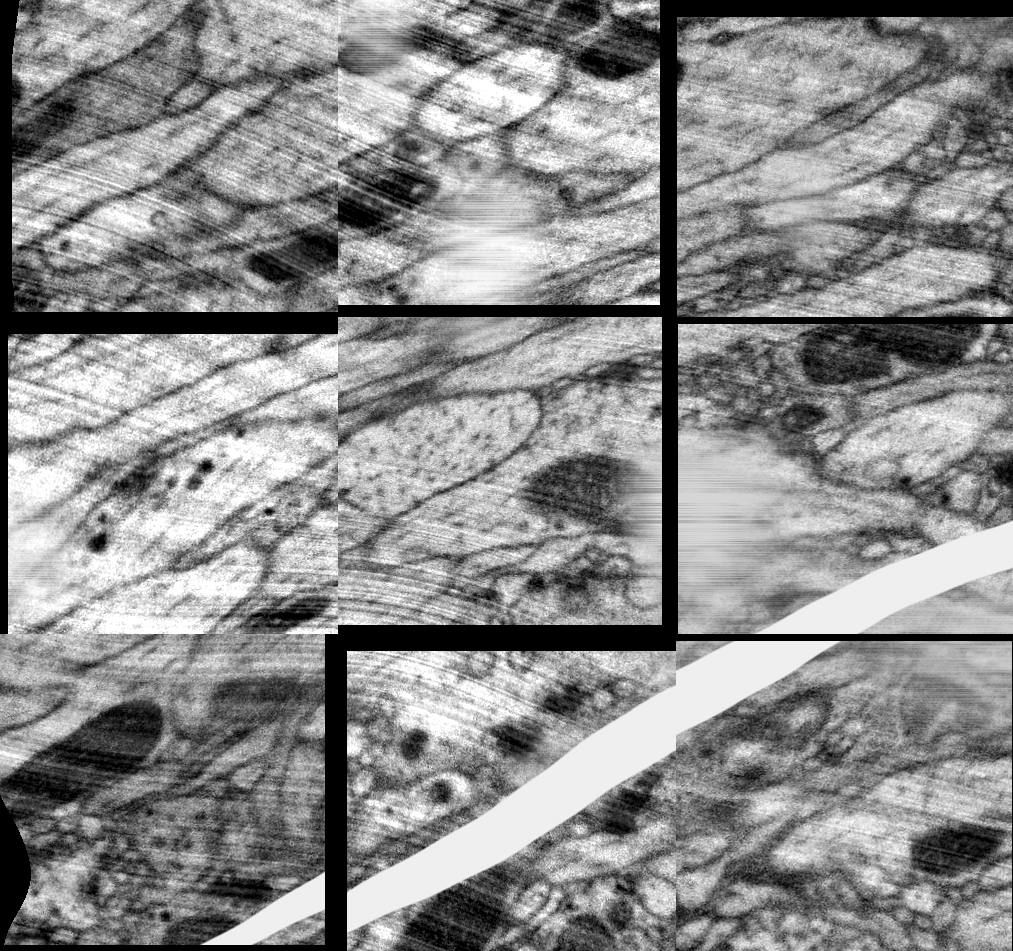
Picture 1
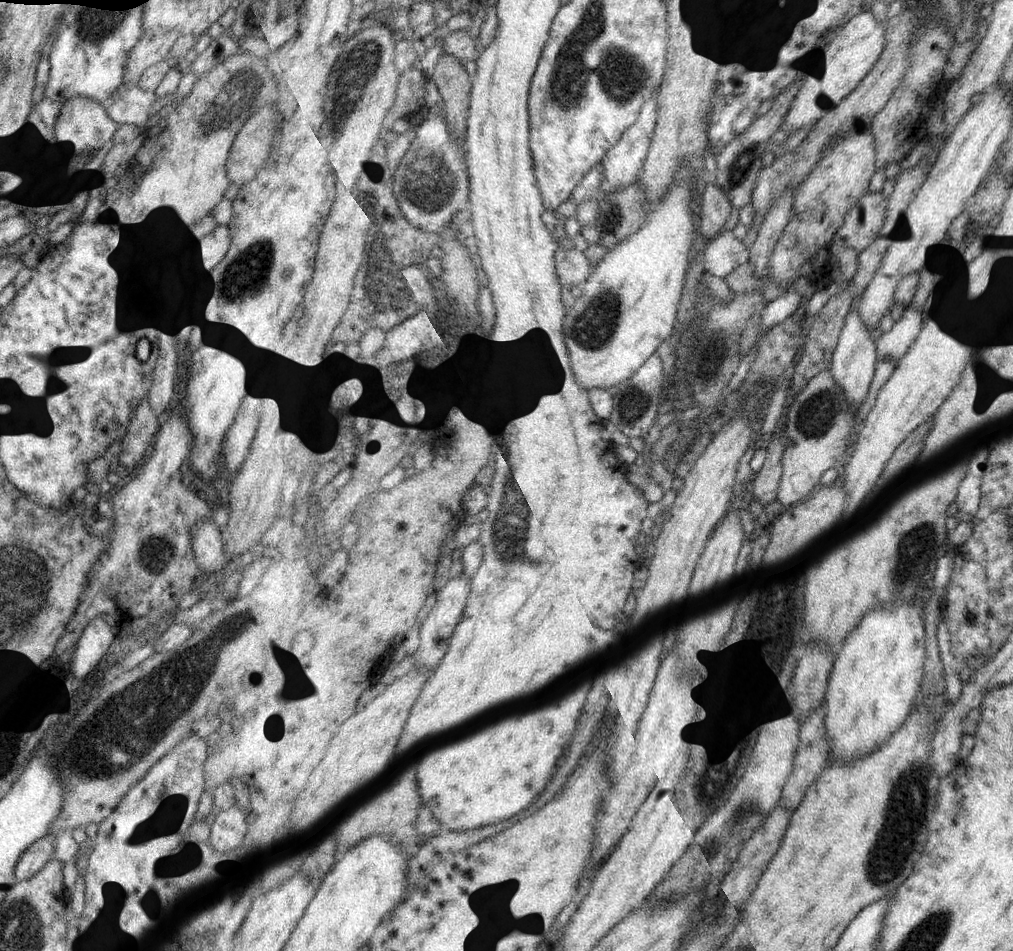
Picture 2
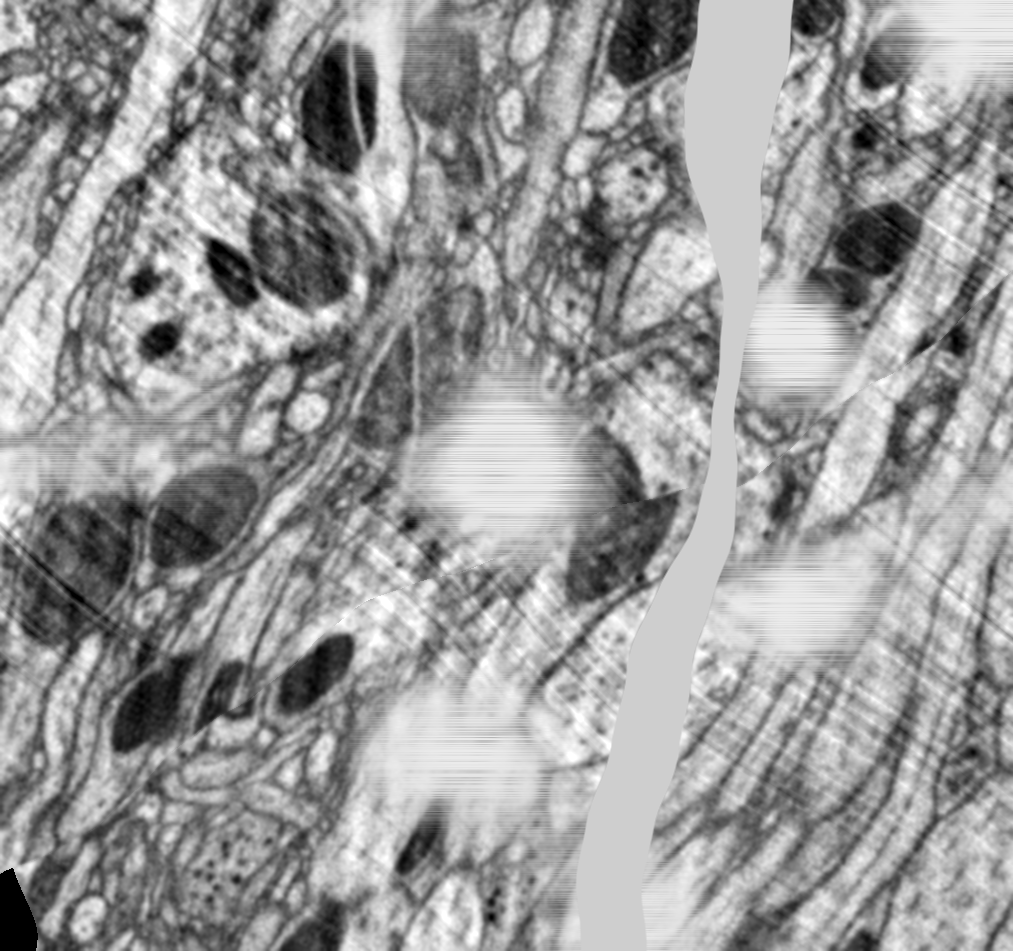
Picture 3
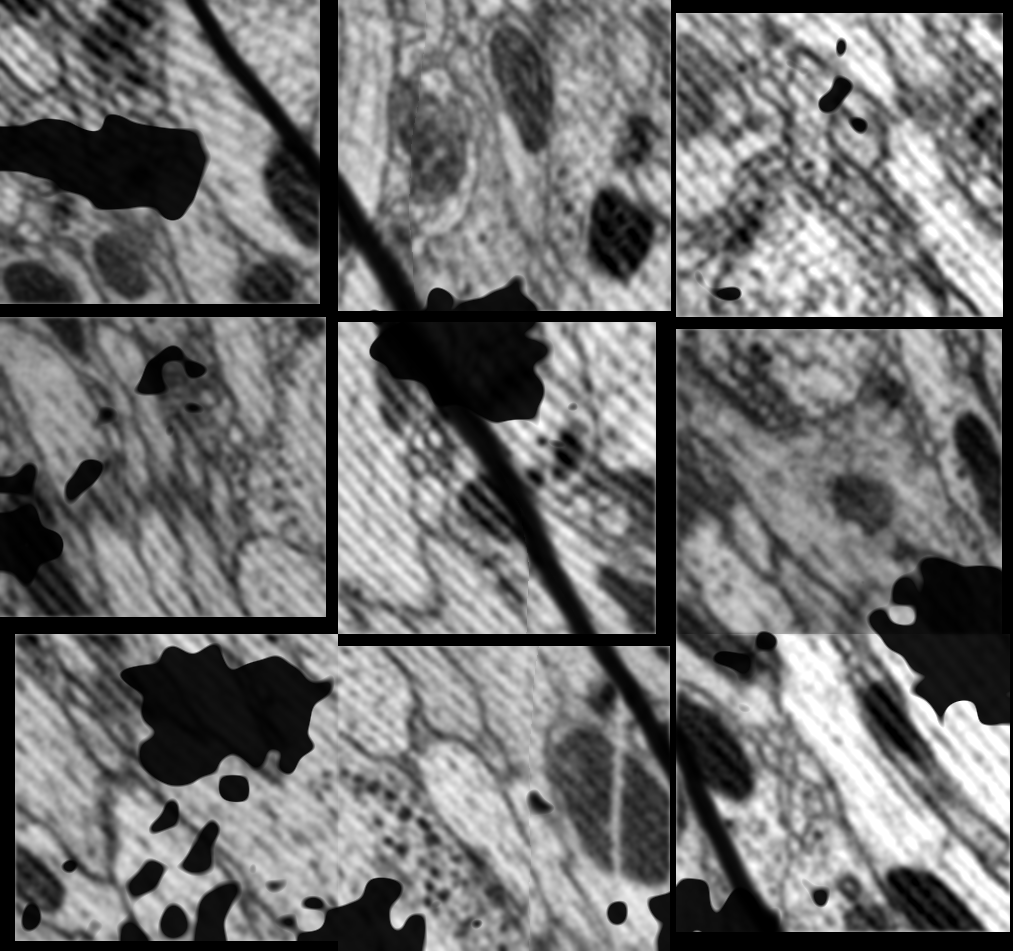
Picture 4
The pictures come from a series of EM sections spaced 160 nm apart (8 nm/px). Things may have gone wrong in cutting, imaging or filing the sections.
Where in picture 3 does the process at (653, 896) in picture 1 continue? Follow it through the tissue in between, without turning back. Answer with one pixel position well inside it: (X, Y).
(307, 410)

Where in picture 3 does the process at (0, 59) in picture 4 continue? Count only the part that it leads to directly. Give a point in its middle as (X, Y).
(943, 86)

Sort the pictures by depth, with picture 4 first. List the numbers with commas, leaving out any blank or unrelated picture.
4, 2, 1, 3

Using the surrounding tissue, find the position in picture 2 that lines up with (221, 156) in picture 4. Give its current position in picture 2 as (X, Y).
(675, 249)

